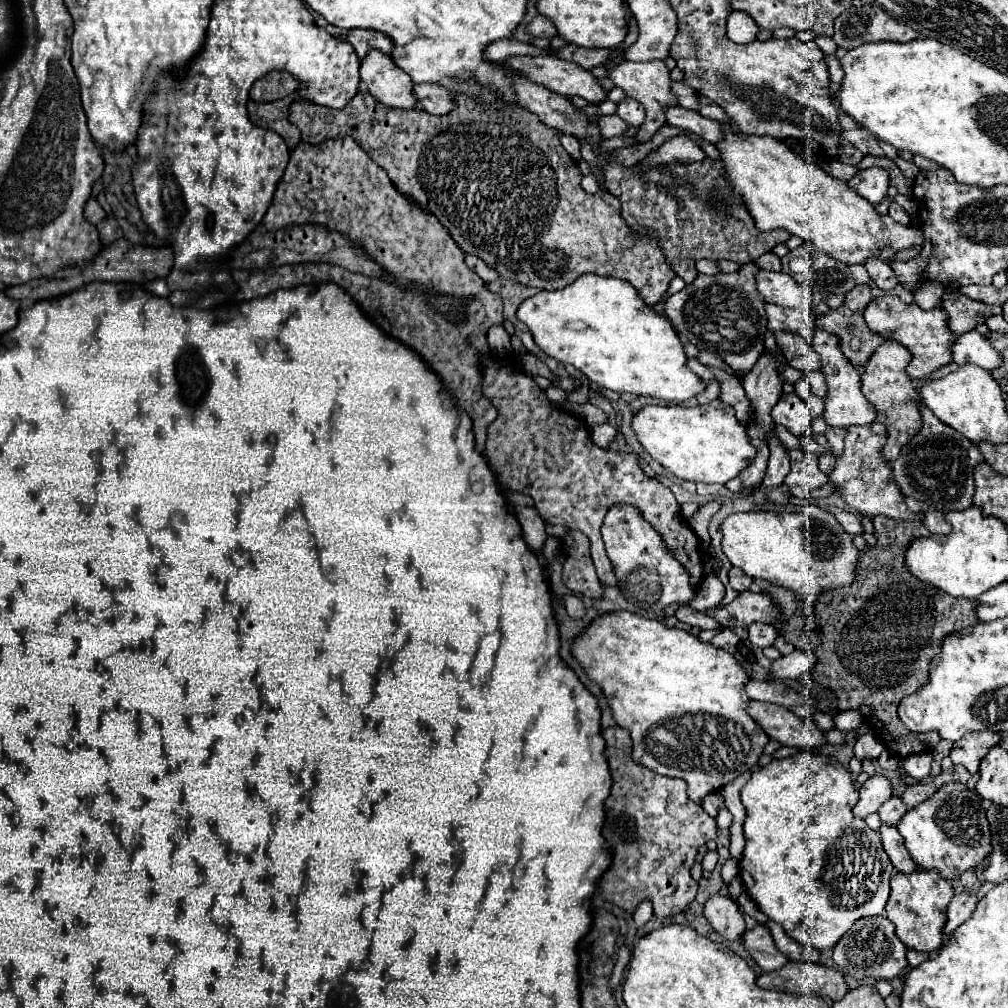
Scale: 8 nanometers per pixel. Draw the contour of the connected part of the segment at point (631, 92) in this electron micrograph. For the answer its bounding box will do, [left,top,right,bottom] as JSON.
[604,61,676,143]

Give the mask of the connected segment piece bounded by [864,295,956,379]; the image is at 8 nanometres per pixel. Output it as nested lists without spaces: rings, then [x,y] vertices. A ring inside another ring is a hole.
[[[882,295],[882,297],[874,297],[868,303],[868,307],[864,311],[864,319],[866,319],[866,325],[874,333],[878,333],[884,339],[892,339],[892,341],[902,343],[912,353],[912,359],[906,367],[906,373],[910,379],[924,379],[928,373],[932,373],[938,367],[952,361],[950,345],[954,343],[956,337],[950,333],[948,315],[940,307],[924,311],[918,305],[902,303],[894,295]]]

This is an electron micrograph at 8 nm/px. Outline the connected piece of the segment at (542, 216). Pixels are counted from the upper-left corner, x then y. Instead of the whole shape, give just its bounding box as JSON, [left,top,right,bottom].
[288,79,674,305]

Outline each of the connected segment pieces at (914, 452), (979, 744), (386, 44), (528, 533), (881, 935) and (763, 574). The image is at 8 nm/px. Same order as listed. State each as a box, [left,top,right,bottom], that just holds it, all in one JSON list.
[[902,403,982,513],[950,731,1000,775],[334,29,392,59],[516,507,546,551],[834,917,906,979],[722,511,858,627]]

